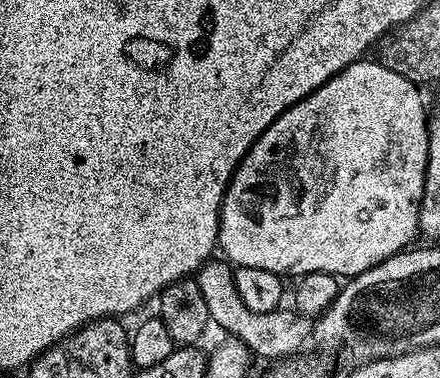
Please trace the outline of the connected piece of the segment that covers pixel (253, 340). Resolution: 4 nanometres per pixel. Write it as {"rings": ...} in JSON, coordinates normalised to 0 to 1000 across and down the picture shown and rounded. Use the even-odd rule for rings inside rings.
{"rings":[[[480,685],[443,725],[455,775],[470,799],[480,852],[509,876],[511,884],[541,897],[584,947],[586,942],[639,955],[675,942],[693,897],[709,886],[709,854],[693,833],[677,831],[666,817],[634,817],[618,825],[577,825],[550,796],[534,754],[530,709],[507,688]]]}

